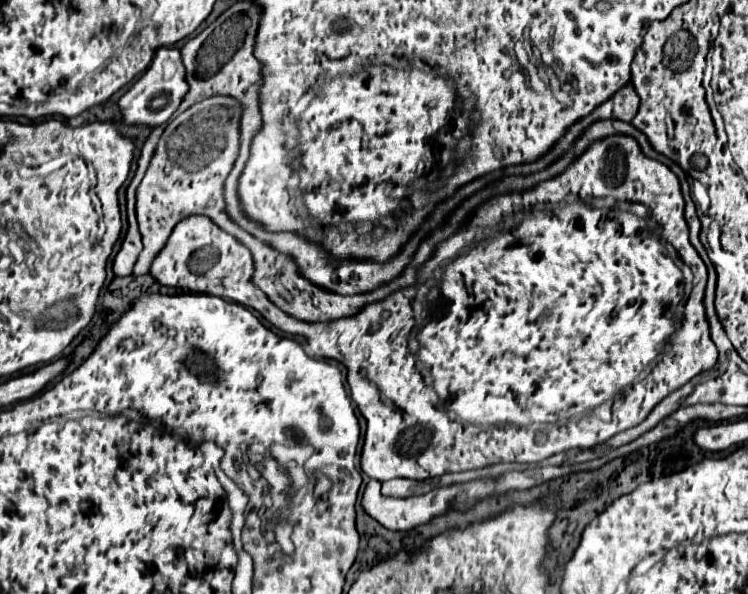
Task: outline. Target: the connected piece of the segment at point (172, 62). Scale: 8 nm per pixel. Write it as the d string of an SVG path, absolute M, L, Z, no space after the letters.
M160 48L158 54L154 56L150 68L120 98L118 106L122 112L122 120L128 126L148 126L148 128L160 126L170 120L170 116L180 106L186 92L188 92L188 84L184 80L184 64L180 60L178 48Z

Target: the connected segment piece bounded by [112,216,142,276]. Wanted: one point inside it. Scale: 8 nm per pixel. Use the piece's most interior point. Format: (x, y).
(132, 244)

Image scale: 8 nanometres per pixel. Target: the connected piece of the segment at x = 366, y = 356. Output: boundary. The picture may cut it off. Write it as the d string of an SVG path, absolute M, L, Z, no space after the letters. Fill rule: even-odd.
M610 136L610 138L606 138L606 140L598 140L598 142L594 142L580 158L578 158L578 162L574 162L574 164L570 164L568 166L568 170L564 172L564 174L560 174L560 176L556 176L556 178L552 178L552 180L546 180L546 182L542 182L542 184L538 184L536 188L532 188L532 190L526 190L526 192L520 192L520 194L504 194L504 196L496 196L496 198L492 198L492 200L488 200L486 204L482 204L478 210L476 210L476 214L468 220L468 224L458 232L458 234L454 234L452 238L448 238L446 242L442 242L438 248L436 248L436 254L434 254L434 258L432 260L428 260L428 262L424 263L419 270L418 273L418 284L425 285L426 288L436 287L440 288L441 286L441 278L443 276L444 268L444 280L442 280L442 296L434 302L434 304L428 304L428 302L424 302L424 310L422 310L422 318L420 318L420 324L416 324L416 320L414 320L414 314L412 310L412 303L417 298L417 288L415 286L411 286L408 288L404 288L403 292L396 292L396 294L392 294L392 296L388 296L386 300L382 300L382 302L376 302L376 304L370 304L370 306L366 306L364 308L364 312L360 312L360 314L356 314L356 316L352 316L352 318L344 318L344 320L334 320L334 322L328 322L328 324L308 324L308 322L300 322L300 320L296 320L296 318L292 318L292 316L288 316L288 314L284 314L280 308L276 310L276 306L272 304L272 302L268 302L268 298L266 298L266 294L262 292L262 290L258 290L254 284L252 284L252 272L254 272L254 268L252 268L252 254L248 252L248 248L246 246L242 246L242 244L238 244L230 234L226 234L226 232L222 232L214 222L210 222L206 216L190 216L190 218L184 218L182 222L178 222L178 226L174 226L174 230L172 230L172 234L170 234L170 238L168 238L168 242L166 242L166 246L160 250L160 254L156 254L156 258L152 260L152 266L150 266L150 274L152 274L152 278L158 282L158 284L162 284L162 286L172 286L172 288L188 288L188 290L192 290L192 292L200 292L200 294L212 294L212 296L220 296L220 298L224 298L224 300L232 300L232 302L238 302L238 304L242 304L242 306L248 306L248 308L256 308L256 312L260 312L272 326L276 326L278 330L282 330L282 332L286 332L286 334L294 334L294 336L304 336L306 340L308 340L308 344L310 344L310 348L312 348L312 352L314 352L314 356L320 356L320 358L332 358L332 360L338 360L338 362L342 362L346 368L348 368L348 384L350 384L350 392L352 392L352 400L356 402L356 406L358 406L358 410L362 412L362 416L366 418L366 422L368 422L368 430L366 430L366 436L364 436L364 446L362 446L362 458L360 458L360 464L362 464L362 470L370 476L370 478L374 478L374 480L380 480L380 482L384 482L384 480L392 480L392 478L430 478L430 476L442 476L444 472L458 472L458 470L474 470L474 468L484 468L484 466L488 466L488 464L494 464L494 462L540 462L540 460L544 460L544 458L548 458L548 456L552 456L552 454L556 454L556 452L562 452L562 450L570 450L570 448L592 448L592 446L596 446L596 444L602 444L602 442L606 442L608 438L612 438L614 434L618 434L618 432L622 432L622 430L628 430L628 428L632 428L632 426L636 426L636 424L640 424L648 414L650 414L650 410L658 404L658 400L662 398L662 396L668 396L670 392L674 392L676 388L680 388L682 384L686 384L690 378L694 378L696 374L700 374L700 372L704 372L704 370L708 370L708 368L712 368L714 364L716 364L716 360L718 360L718 350L716 350L716 346L712 344L712 340L710 340L710 332L708 332L708 320L706 320L706 314L704 314L704 304L702 304L702 300L704 300L704 288L706 288L706 266L704 266L704 262L700 260L700 256L698 256L698 252L694 250L694 246L690 244L690 240L688 240L688 224L686 224L686 220L684 220L684 198L682 198L682 192L680 192L680 182L678 182L678 178L674 176L674 172L668 168L668 166L664 166L662 162L658 162L658 160L652 160L652 158L648 158L648 156L644 156L644 154L640 154L640 148L638 148L638 144L636 144L636 140L634 138L630 138L630 136ZM570 196L574 196L574 198L580 198L580 200L586 200L586 198L590 198L590 196L594 196L594 198L604 198L604 196L612 196L614 200L628 200L628 202L632 202L632 204L644 204L646 208L648 208L648 214L650 214L650 218L656 222L656 224L660 224L660 228L662 228L662 232L660 232L660 238L664 240L664 242L668 242L668 244L672 244L674 248L676 248L676 252L678 252L678 256L680 256L680 260L682 262L686 262L690 268L692 268L692 274L694 274L694 282L692 282L692 292L690 292L690 296L686 298L686 304L684 304L684 318L682 318L682 326L676 330L676 334L674 334L674 326L672 326L672 316L674 316L674 310L676 310L676 306L682 302L682 294L684 294L684 282L682 282L682 272L676 268L676 264L670 260L670 256L668 256L668 252L666 252L666 244L662 242L662 240L658 240L658 238L654 238L652 234L646 234L646 220L644 218L638 218L638 216L634 216L634 214L628 214L628 218L622 218L622 224L618 222L618 218L614 218L614 212L610 212L610 210L598 210L598 208L590 208L586 202L574 202L574 204L560 204L560 206L548 206L548 208L534 208L534 210L530 210L530 212L524 212L522 214L522 222L512 230L512 232L500 232L500 234L496 234L496 236L492 236L492 238L488 238L488 234L492 234L492 230L500 230L500 226L502 226L502 220L504 218L508 218L508 216L512 216L516 210L518 210L518 206L522 208L522 210L528 210L530 206L534 206L534 204L558 204L558 202L564 202L564 200L568 200ZM480 238L488 238L484 244L480 244L478 248L474 248L474 250L468 250L468 248L472 248L472 242L480 242ZM410 332L412 332L412 338L420 344L420 350L418 350L418 360L420 362L424 362L428 368L430 368L430 372L432 372L432 376L434 378L424 378L422 376L422 372L416 368L417 366L417 358L415 352L412 352L410 348L408 348L408 340L410 340ZM660 354L660 360L656 362L656 366L652 368L652 372L644 378L644 380L640 380L638 382L638 374L642 372L642 370L646 370L654 360L656 360L656 356ZM612 398L616 398L616 402L614 402L614 406L612 406L612 420L610 422L604 422L604 420L600 420L600 418L596 418L590 410L592 408L596 408L596 406L600 406L602 402L606 402L606 400L612 400ZM462 420L466 420L466 422L476 422L476 424L492 424L490 428L486 428L486 430L490 430L490 432L478 432L478 434L472 434L472 432L464 432L464 424L462 424ZM536 422L546 422L548 426L550 426L550 430L548 430L548 440L546 440L546 444L542 444L542 446L538 446L536 442L534 442L534 436L536 436L536 432L530 428L530 424L536 424Z

